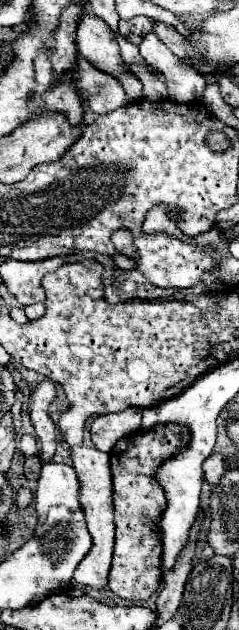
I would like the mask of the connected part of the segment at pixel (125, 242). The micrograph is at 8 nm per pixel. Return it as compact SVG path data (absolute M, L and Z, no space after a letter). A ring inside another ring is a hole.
M121 228L121 230L115 230L111 234L111 240L115 242L117 250L121 250L123 254L129 254L129 256L137 256L137 250L135 250L135 240L133 240L133 234L127 230L127 228Z

